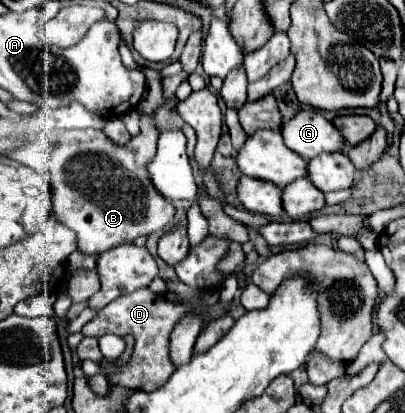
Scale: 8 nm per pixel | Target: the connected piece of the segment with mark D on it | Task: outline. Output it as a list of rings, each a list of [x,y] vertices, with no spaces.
[[[143,288],[133,294],[119,296],[117,300],[107,304],[107,308],[101,310],[91,322],[87,322],[81,332],[83,336],[95,338],[105,334],[133,336],[135,346],[125,364],[119,364],[119,358],[101,358],[97,364],[101,366],[101,374],[109,380],[109,384],[149,392],[153,388],[159,388],[173,372],[173,366],[169,364],[169,332],[173,330],[173,320],[177,320],[177,316],[181,316],[181,308],[177,308],[177,304],[151,292],[149,288]]]

